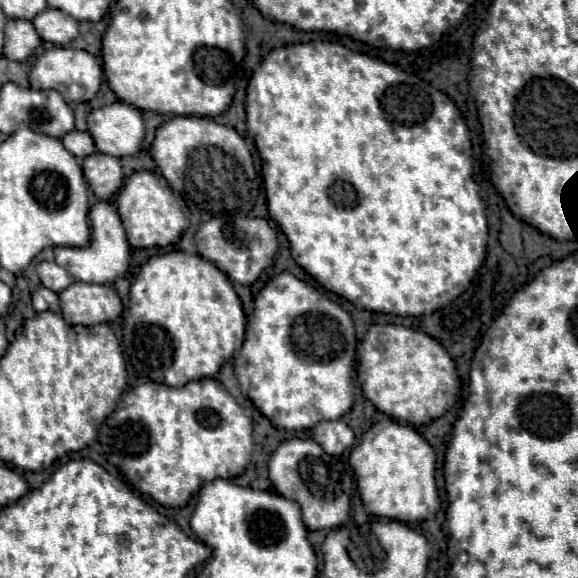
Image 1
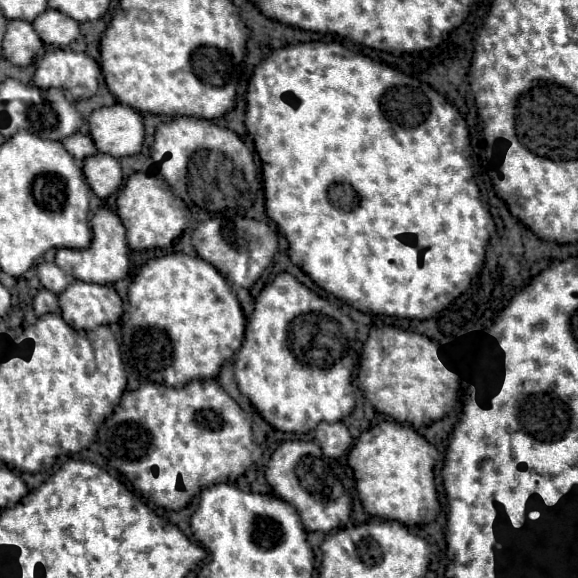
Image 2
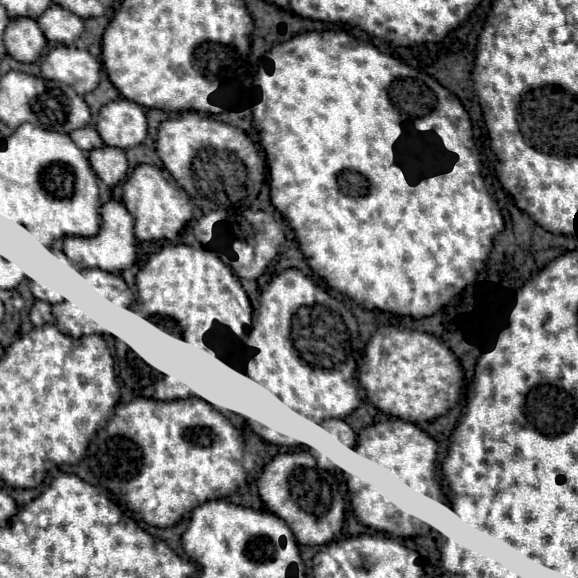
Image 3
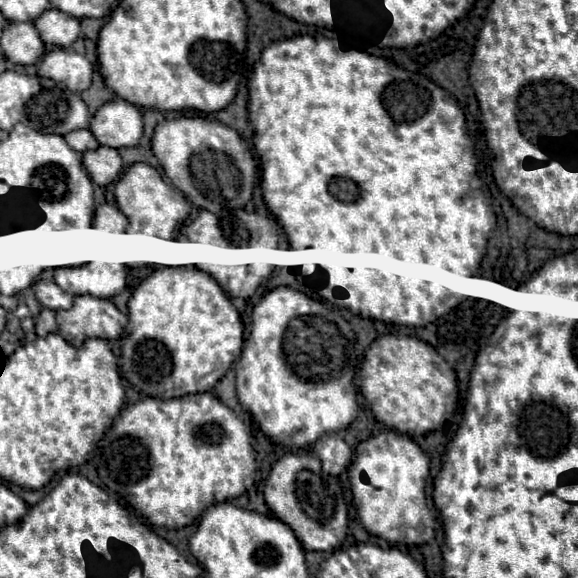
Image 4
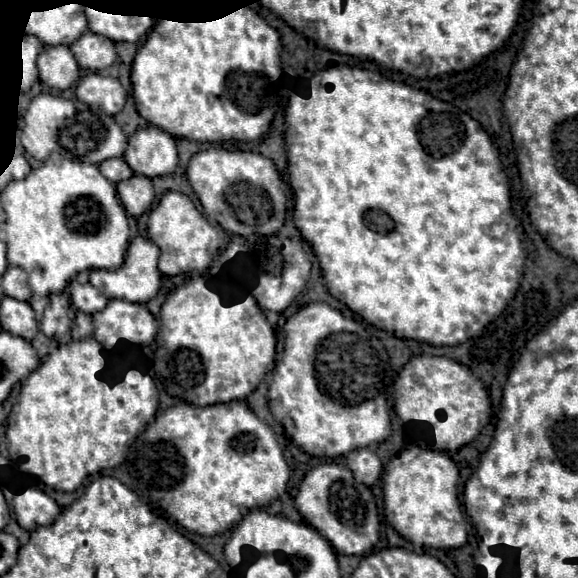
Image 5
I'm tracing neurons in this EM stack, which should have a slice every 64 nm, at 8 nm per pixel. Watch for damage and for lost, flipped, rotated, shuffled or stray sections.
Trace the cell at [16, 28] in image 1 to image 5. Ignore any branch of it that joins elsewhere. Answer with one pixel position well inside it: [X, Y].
[58, 67]

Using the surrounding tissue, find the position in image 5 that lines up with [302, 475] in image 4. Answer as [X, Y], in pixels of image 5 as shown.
[335, 482]

